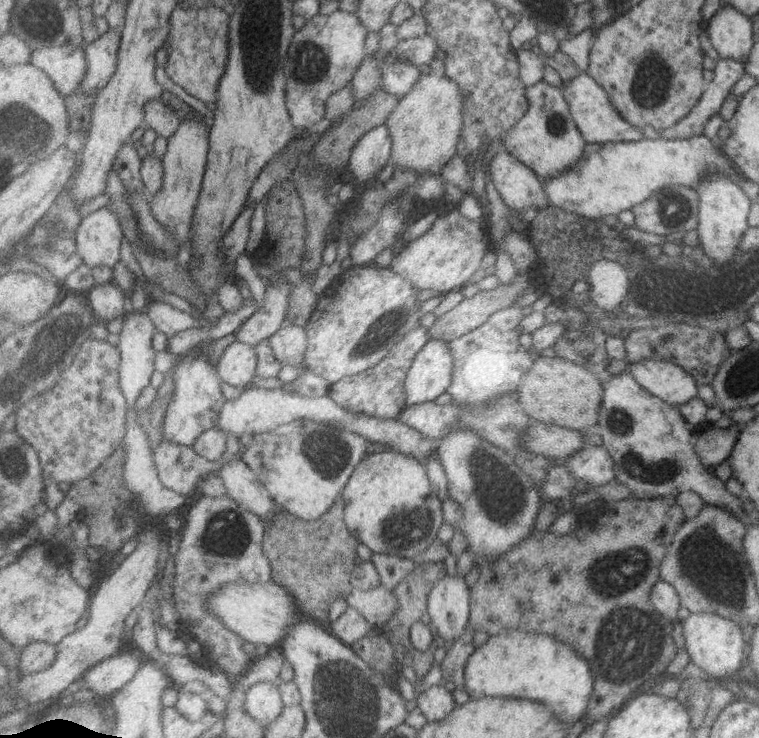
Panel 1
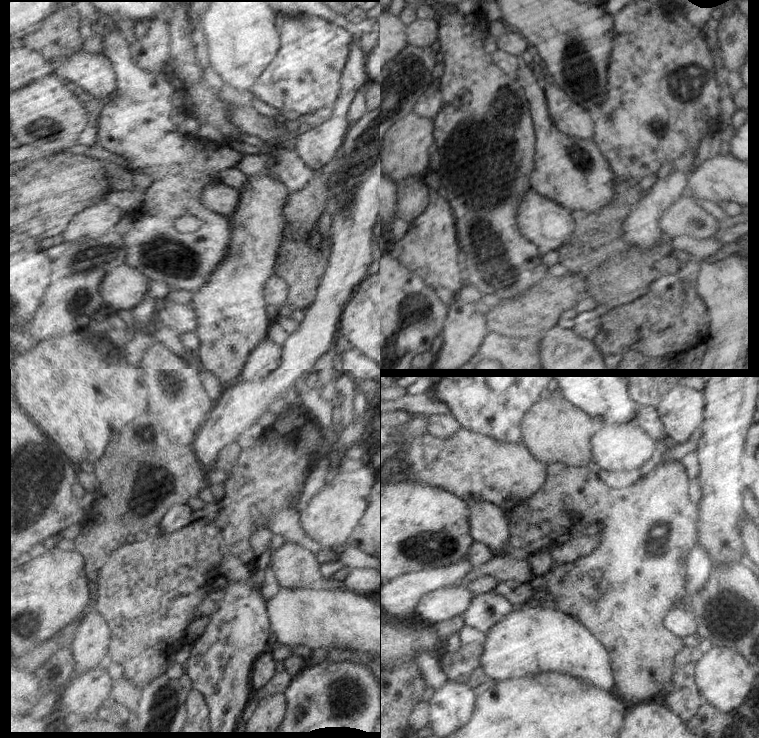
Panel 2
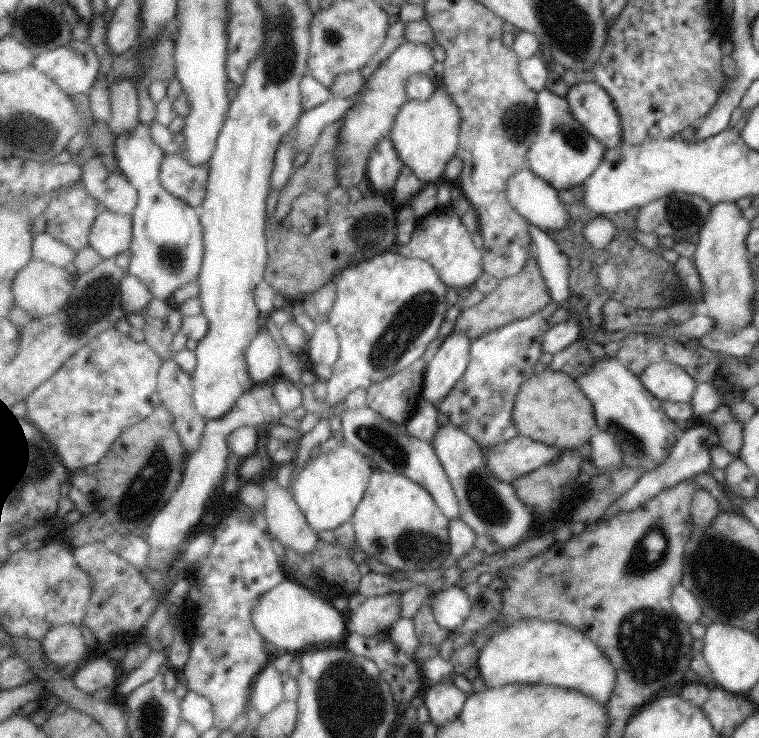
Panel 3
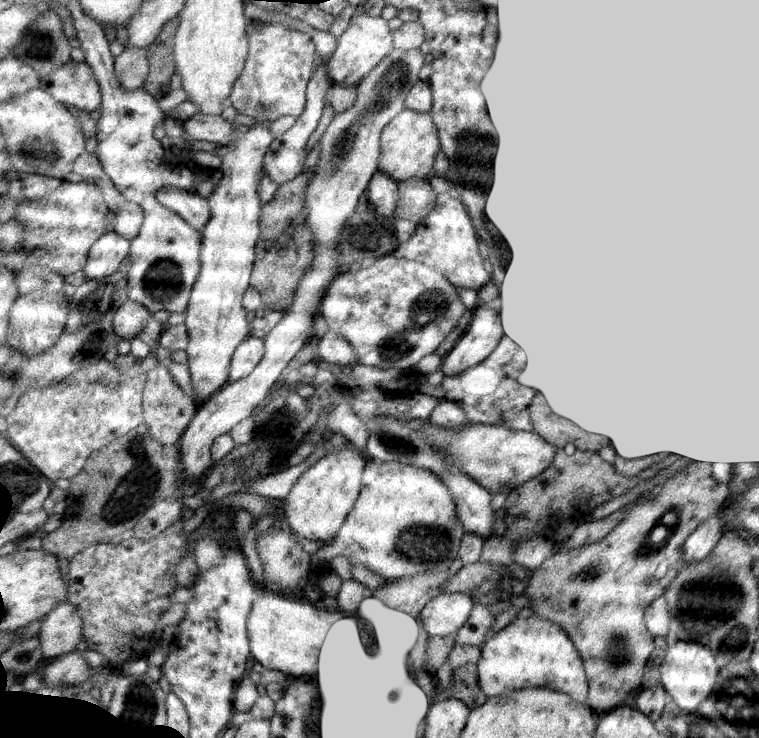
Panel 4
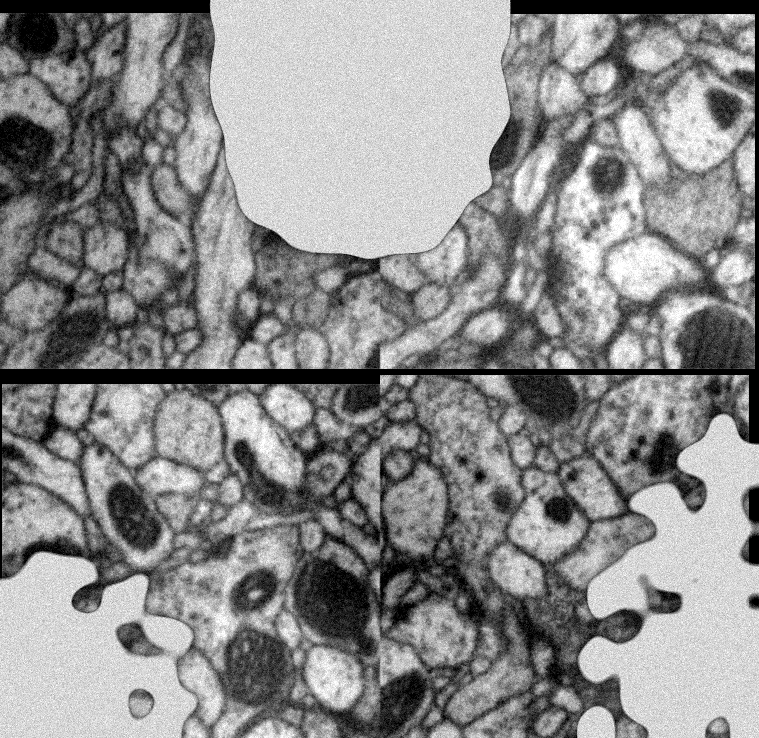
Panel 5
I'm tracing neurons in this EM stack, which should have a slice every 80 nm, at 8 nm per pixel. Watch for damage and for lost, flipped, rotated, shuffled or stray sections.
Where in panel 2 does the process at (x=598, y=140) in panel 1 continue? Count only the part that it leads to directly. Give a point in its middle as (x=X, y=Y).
(x=574, y=120)

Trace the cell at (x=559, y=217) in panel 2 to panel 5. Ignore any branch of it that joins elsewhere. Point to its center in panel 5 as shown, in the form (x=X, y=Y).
(x=518, y=573)

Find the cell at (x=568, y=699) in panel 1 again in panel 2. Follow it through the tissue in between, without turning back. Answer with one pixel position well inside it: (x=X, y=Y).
(x=534, y=640)

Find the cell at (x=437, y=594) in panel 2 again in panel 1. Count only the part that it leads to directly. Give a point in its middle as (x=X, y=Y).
(x=449, y=610)

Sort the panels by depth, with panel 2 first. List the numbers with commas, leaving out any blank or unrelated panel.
2, 4, 3, 5, 1

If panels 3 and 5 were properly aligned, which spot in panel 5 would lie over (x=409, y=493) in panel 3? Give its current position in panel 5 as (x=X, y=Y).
(x=46, y=505)

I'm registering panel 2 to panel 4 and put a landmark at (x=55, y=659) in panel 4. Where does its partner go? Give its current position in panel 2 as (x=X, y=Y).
(x=84, y=676)

